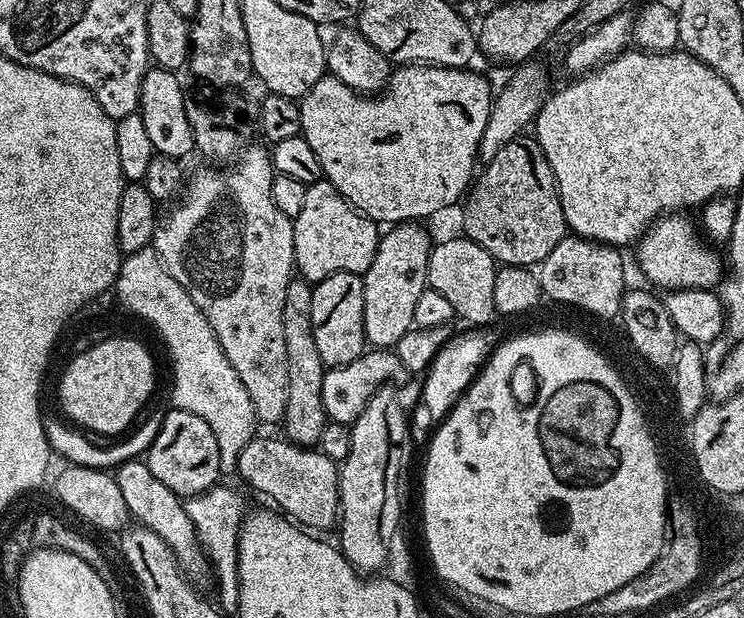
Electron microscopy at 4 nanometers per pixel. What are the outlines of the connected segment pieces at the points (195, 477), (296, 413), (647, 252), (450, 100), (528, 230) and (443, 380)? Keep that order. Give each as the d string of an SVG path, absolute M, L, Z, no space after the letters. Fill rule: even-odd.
M172 408L165 411L164 421L153 444L146 453L146 463L150 474L162 482L162 486L170 486L174 494L181 498L200 496L217 487L221 479L220 451L218 441L214 439L214 430L198 418L198 414L190 414L190 410Z
M293 278L286 286L286 302L282 306L282 338L286 340L286 410L282 421L283 435L292 443L312 446L317 443L326 423L322 406L322 378L325 366L314 342L314 326L310 318L313 285L303 278Z
M665 214L653 220L644 235L635 245L636 260L649 280L649 285L657 289L675 290L677 288L715 289L722 280L722 256L698 231L697 225L688 214ZM716 251L716 252L715 252ZM652 283L652 284L651 284ZM660 287L660 288L659 288Z
M405 64L393 71L392 75L388 77L388 85L379 94L355 92L350 86L346 86L346 82L342 82L330 74L324 75L321 80L314 82L314 86L310 86L310 90L299 101L302 114L300 135L306 142L310 142L310 150L314 150L314 154L318 154L318 162L324 171L323 179L329 180L348 199L349 204L356 211L367 216L369 220L375 220L380 226L420 222L425 219L423 216L432 216L435 212L450 207L451 204L459 205L462 197L469 191L474 180L474 173L478 168L482 130L486 130L486 122L490 118L494 99L494 88L488 85L487 78L472 71L468 68L439 68L436 64Z
M517 138L502 146L502 150L494 154L490 163L483 165L482 171L463 201L463 208L463 235L478 246L482 246L482 250L486 250L493 260L504 266L510 264L517 264L519 268L539 266L546 258L546 254L550 254L550 250L554 250L554 246L558 246L558 242L562 242L562 238L570 232L566 218L562 214L562 202L558 198L556 179L550 170L550 162L546 162L546 154L542 154L537 140Z
M482 328L473 332L476 333L449 340L425 372L420 398L413 412L412 409L410 412L408 436L411 441L413 439L420 445L428 442L439 422L451 412L453 405L475 380L500 338L494 328Z

